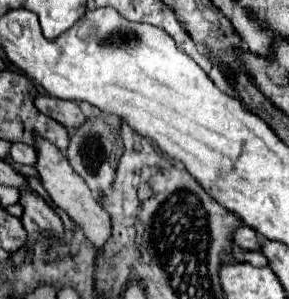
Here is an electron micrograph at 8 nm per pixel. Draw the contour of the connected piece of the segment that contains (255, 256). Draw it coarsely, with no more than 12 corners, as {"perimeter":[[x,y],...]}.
{"perimeter":[[232,250],[236,260],[250,262],[256,267],[268,265],[267,258],[258,250]]}

